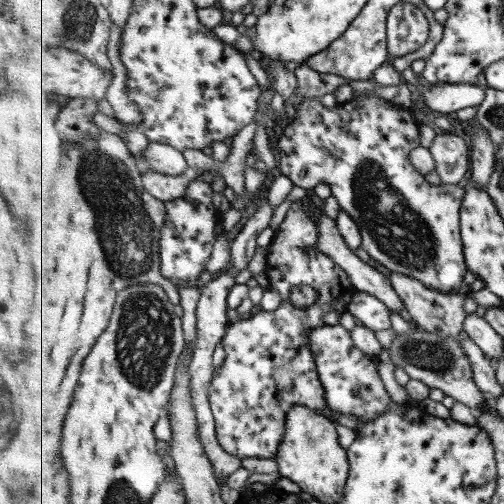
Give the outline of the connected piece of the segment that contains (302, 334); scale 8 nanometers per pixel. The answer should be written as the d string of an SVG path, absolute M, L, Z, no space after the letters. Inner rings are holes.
M307 195L301 200L292 203L291 206L289 206L289 210L287 211L283 221L277 227L273 243L270 245L268 251L268 267L266 270L271 281L269 286L274 286L279 290L279 292L281 292L281 298L283 298L281 307L273 313L263 312L263 310L260 310L258 313L254 312L251 316L242 317L241 320L236 323L230 323L229 327L227 327L225 338L221 341L223 348L225 348L227 358L223 365L223 369L215 369L215 376L213 376L213 384L211 384L209 398L217 422L218 442L226 452L229 452L229 454L239 459L260 458L275 460L275 457L279 454L279 447L281 447L283 437L285 437L288 413L294 408L294 406L306 406L307 408L319 413L327 413L330 410L330 404L326 397L326 388L323 387L322 379L319 378L318 366L315 361L314 352L311 349L311 345L309 345L309 338L311 338L311 330L315 330L317 326L339 325L339 319L341 316L345 313L350 313L350 304L353 302L353 298L355 298L355 293L358 293L360 290L357 290L354 282L350 279L350 274L347 274L347 271L343 270L342 266L339 266L333 258L327 256L327 254L318 249L319 229L316 223L316 218L312 216L312 210L314 208L315 206L311 203ZM305 285L312 286L319 293L319 298L317 298L317 302L315 302L311 308L297 308L297 306L293 306L293 302L291 302L292 292L294 292L296 286Z

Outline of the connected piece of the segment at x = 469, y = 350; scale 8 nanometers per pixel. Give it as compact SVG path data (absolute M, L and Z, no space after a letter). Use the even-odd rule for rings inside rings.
M468 337L463 342L463 351L471 359L471 367L474 371L474 380L483 392L491 394L491 396L498 397L503 394L503 388L497 382L495 376L496 364L490 361L483 353L483 350Z

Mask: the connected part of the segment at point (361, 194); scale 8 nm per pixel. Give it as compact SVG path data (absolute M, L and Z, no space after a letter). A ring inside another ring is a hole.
M353 95L351 100L339 104L335 109L327 109L321 104L321 98L304 98L295 109L295 119L289 124L285 124L281 129L278 138L278 153L280 167L278 173L291 178L291 180L304 189L314 189L317 185L325 183L332 188L332 196L338 201L340 208L347 211L351 218L354 218L362 232L362 247L372 256L374 264L384 271L400 272L407 274L411 278L420 280L427 288L451 293L465 289L463 280L467 274L466 255L464 242L462 239L462 206L466 200L465 184L431 184L426 175L421 174L411 162L410 154L415 148L421 146L419 140L419 126L417 118L413 117L411 109L399 107L395 103L382 100L377 95Z

